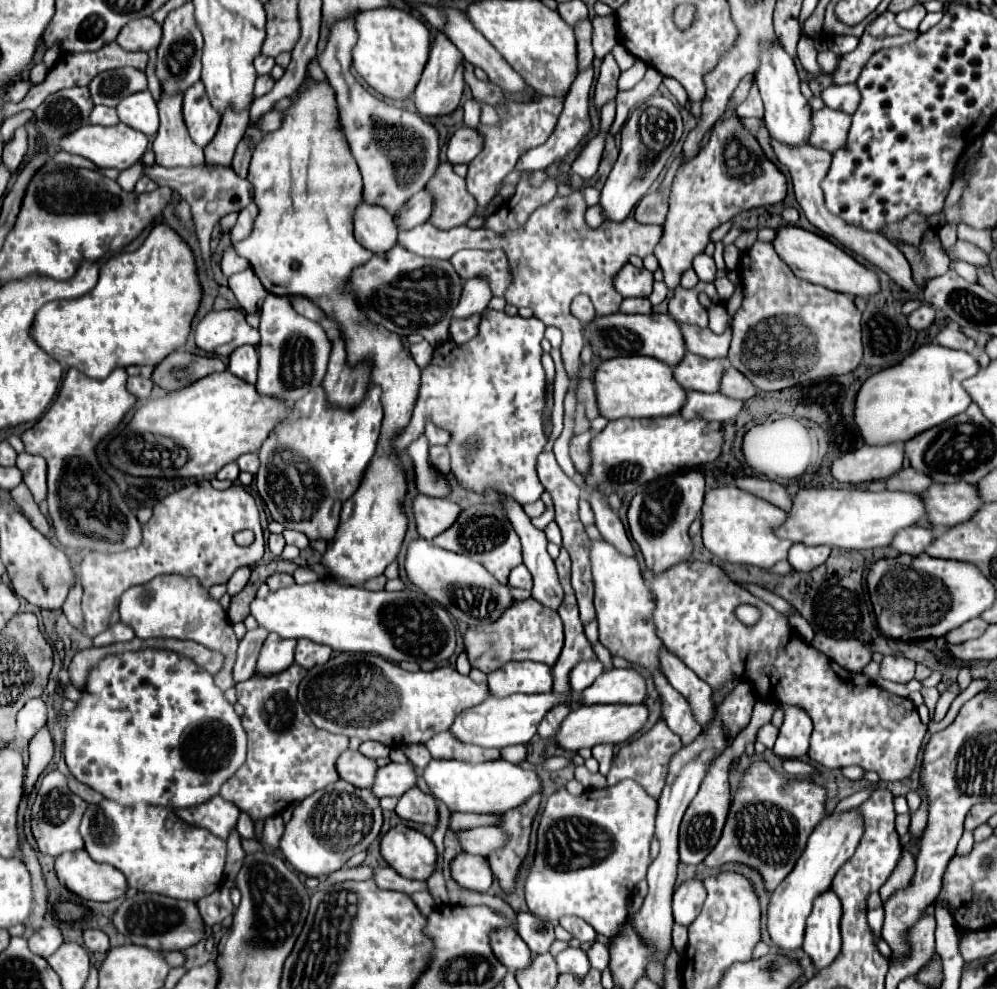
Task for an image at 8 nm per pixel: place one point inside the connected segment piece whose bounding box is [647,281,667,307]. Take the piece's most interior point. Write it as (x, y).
(659, 293)

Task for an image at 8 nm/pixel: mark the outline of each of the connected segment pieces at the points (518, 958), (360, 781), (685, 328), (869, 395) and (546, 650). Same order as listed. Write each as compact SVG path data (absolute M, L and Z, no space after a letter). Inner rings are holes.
M513 927L509 929L501 929L501 931L493 931L491 935L491 949L495 953L495 957L509 969L509 971L523 971L529 969L533 963L533 957L529 953L529 947L525 945L525 941L513 931Z
M343 751L337 759L337 773L343 781L355 785L355 787L371 787L375 779L377 765L373 759L361 755L359 751Z
M681 325L681 331L685 337L687 351L707 357L707 359L727 357L732 339L731 325L721 335L713 333L711 329L701 329L701 327L693 327L693 325Z
M935 343L921 345L899 365L871 375L861 385L855 403L855 423L867 443L905 443L913 435L963 413L971 405L971 397L961 383L977 371L979 363L975 355L953 351Z
M525 599L525 601L515 601L513 605L509 605L497 621L469 627L467 633L463 635L463 645L465 645L471 667L489 675L491 671L497 671L509 661L529 659L529 661L539 661L545 665L555 665L563 649L563 639L565 639L563 623L557 611L543 607L535 599Z

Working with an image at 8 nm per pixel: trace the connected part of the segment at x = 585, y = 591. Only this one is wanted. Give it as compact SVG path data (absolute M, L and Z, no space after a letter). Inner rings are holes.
M553 451L541 453L537 457L537 475L539 475L541 485L545 487L545 491L553 499L555 521L557 521L561 533L563 533L563 547L571 555L571 563L573 563L571 565L571 585L573 585L575 595L577 595L581 621L589 623L589 619L595 617L595 609L593 609L593 581L591 581L591 571L589 571L589 537L587 537L587 533L583 529L583 523L579 521L579 515L577 515L577 503L579 503L581 487L563 473L563 469L557 465L557 459L555 459Z

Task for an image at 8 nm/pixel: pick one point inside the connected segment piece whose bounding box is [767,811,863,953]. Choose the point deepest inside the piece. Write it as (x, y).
(833, 843)

